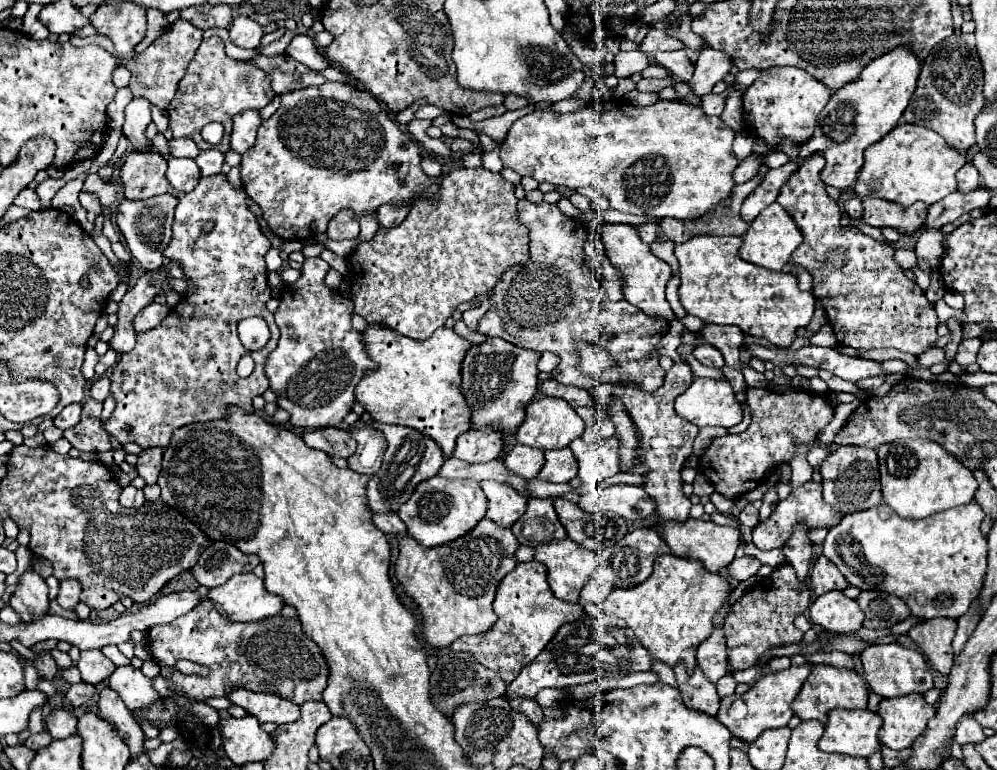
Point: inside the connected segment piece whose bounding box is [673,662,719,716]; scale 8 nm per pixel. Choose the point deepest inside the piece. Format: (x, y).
(698, 693)

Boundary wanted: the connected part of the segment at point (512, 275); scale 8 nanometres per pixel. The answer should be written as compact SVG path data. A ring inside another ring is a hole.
M527 198L519 200L519 220L529 228L529 260L523 264L515 264L511 266L501 278L499 284L491 290L489 302L491 308L487 310L487 314L483 316L483 320L479 322L479 332L483 332L485 336L499 336L515 346L521 348L529 348L529 350L549 350L553 354L557 354L561 358L559 366L553 370L553 378L559 384L569 384L569 386L577 386L577 388L595 388L595 378L585 374L581 370L577 370L579 364L579 346L577 342L589 342L589 344L599 344L601 348L605 348L613 358L615 358L615 366L607 368L601 376L603 382L623 382L623 384L637 384L643 390L655 390L659 388L659 384L663 384L665 378L665 370L659 366L659 352L655 350L655 346L659 344L659 340L667 334L667 320L661 316L647 316L643 310L639 310L637 306L629 304L623 296L623 280L621 274L611 268L611 274L603 274L603 286L599 286L601 282L597 280L597 274L589 268L589 252L587 252L587 244L589 242L589 234L587 230L573 218L565 216L557 204L535 204Z

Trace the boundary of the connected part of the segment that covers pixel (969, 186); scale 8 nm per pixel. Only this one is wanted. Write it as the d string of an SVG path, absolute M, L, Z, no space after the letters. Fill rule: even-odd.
M965 164L959 172L957 172L957 184L959 184L959 192L967 194L971 190L975 190L979 186L979 172L973 164Z

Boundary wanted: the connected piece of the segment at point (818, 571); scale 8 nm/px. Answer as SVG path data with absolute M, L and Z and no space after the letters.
M819 556L811 568L811 588L819 596L829 590L845 590L847 580L843 580L843 574L835 568L835 564L831 564L825 556Z

